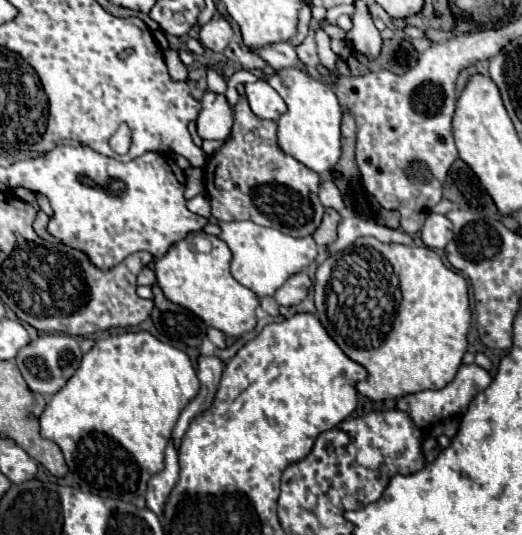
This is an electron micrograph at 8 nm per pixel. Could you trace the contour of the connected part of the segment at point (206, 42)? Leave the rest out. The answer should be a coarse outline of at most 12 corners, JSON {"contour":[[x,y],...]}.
{"contour":[[228,18],[200,26],[202,46],[224,52],[232,40]]}

